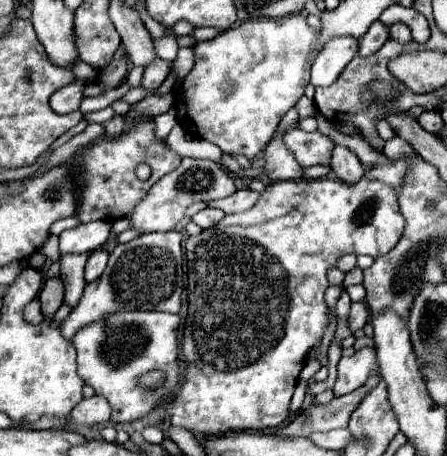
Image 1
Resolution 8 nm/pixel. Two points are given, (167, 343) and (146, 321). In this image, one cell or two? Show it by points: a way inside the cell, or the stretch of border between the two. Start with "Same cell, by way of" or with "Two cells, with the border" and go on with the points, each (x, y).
Same cell, by way of (158, 333)

